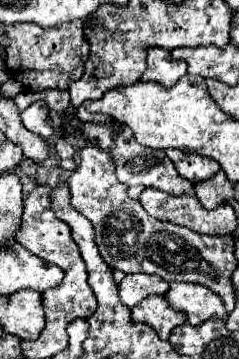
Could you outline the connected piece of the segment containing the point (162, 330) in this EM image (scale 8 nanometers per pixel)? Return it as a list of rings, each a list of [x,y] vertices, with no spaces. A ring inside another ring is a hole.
[[[150,296],[132,308],[132,320],[152,326],[152,330],[162,340],[168,340],[172,328],[178,324],[184,324],[186,316],[166,306],[166,300],[162,296]]]

